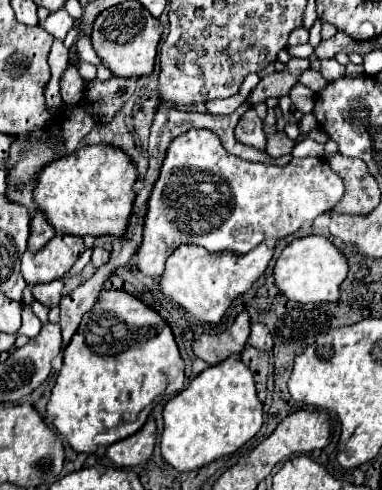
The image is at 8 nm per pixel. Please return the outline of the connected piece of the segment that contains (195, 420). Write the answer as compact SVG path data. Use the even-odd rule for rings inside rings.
M237 355L207 367L187 389L169 399L163 407L163 423L161 453L177 471L193 471L235 453L263 425L263 403L257 397L253 373Z

